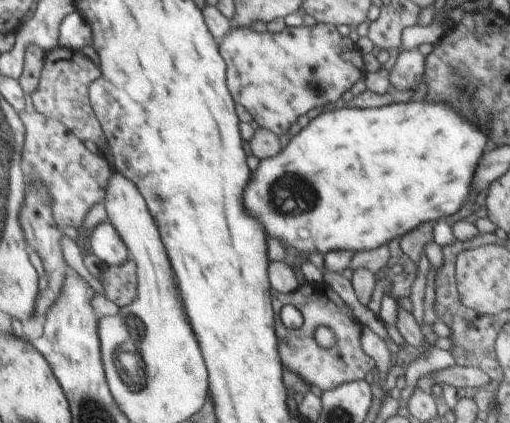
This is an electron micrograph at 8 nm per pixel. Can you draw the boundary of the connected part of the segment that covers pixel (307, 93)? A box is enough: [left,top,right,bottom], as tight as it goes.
[220,23,361,136]

